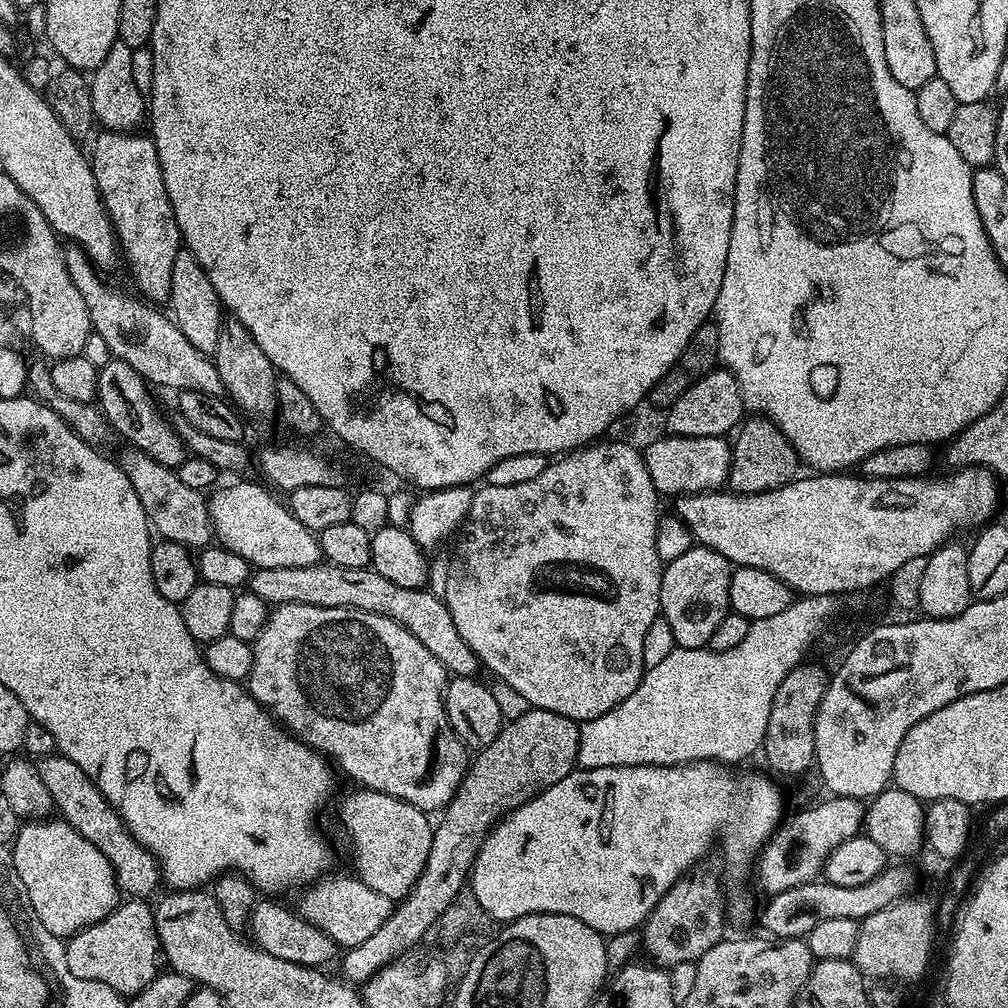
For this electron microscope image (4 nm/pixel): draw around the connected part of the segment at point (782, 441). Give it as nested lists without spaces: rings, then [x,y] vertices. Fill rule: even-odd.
[[[759,414],[753,415],[751,418],[745,419],[739,425],[738,431],[735,433],[736,440],[731,441],[732,465],[727,487],[737,494],[769,492],[775,488],[781,488],[783,484],[797,479],[796,467],[801,467],[802,464],[794,446],[786,438],[786,434],[782,434],[782,430],[777,424]]]

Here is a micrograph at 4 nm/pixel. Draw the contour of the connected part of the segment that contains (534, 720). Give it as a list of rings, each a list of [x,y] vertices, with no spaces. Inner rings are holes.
[[[529,707],[524,711],[528,712],[505,723],[490,746],[479,749],[471,757],[456,796],[439,813],[440,821],[435,821],[426,866],[407,897],[393,907],[390,918],[366,942],[343,953],[344,961],[342,956],[339,964],[347,983],[362,986],[378,970],[415,949],[412,947],[431,928],[433,931],[437,927],[440,915],[459,901],[469,883],[478,850],[497,823],[527,800],[550,790],[554,782],[562,782],[562,778],[576,771],[580,724],[550,710]]]

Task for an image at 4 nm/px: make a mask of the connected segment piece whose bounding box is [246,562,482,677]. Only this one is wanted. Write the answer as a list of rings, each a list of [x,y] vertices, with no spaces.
[[[327,562],[314,566],[274,566],[273,568],[258,568],[249,575],[247,591],[252,592],[262,602],[270,606],[278,604],[301,604],[302,606],[326,606],[327,608],[357,608],[370,614],[388,616],[398,622],[438,662],[442,662],[445,673],[452,676],[475,677],[476,671],[481,671],[480,659],[466,646],[462,634],[458,634],[458,626],[450,618],[450,610],[444,605],[443,599],[424,588],[407,588],[394,586],[382,574],[378,574],[369,566],[367,568],[343,568]]]

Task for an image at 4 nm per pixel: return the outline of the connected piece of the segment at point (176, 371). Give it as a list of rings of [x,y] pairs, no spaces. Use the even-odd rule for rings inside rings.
[[[75,246],[69,249],[66,252],[66,263],[70,278],[74,286],[78,286],[78,294],[86,298],[93,333],[105,340],[115,359],[134,366],[134,370],[138,370],[138,374],[155,387],[157,384],[160,388],[176,388],[177,393],[198,390],[198,394],[218,397],[225,395],[224,383],[222,378],[218,378],[215,359],[202,354],[200,350],[194,350],[182,330],[178,330],[171,315],[164,313],[163,316],[159,307],[143,299],[131,300],[128,296],[119,296],[100,277],[103,275],[83,249]]]

